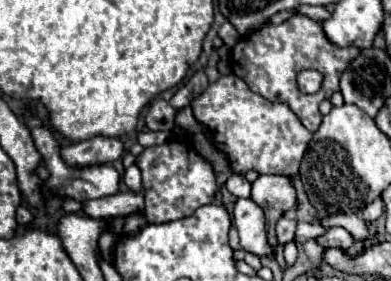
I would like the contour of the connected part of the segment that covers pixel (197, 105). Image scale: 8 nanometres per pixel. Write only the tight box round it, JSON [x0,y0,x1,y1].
[190,74,312,178]

